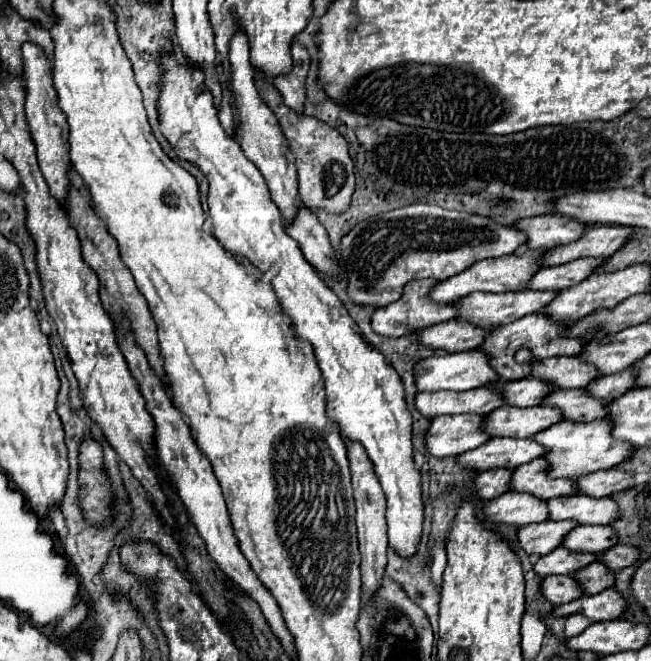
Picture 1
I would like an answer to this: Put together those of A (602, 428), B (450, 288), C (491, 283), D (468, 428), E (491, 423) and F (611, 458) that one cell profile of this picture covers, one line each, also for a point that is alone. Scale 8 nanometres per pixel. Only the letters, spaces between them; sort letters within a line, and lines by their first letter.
A F
B C
D
E

